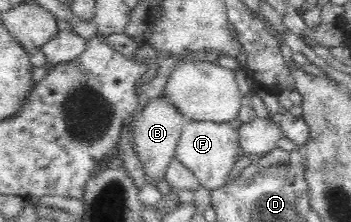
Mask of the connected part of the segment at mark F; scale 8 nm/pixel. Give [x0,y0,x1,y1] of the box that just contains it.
[175,120,240,192]

